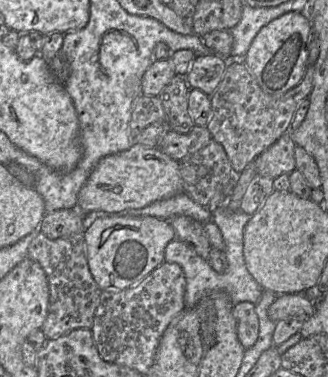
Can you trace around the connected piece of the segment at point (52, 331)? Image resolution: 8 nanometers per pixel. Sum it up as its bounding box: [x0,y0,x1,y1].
[28,233,101,340]

